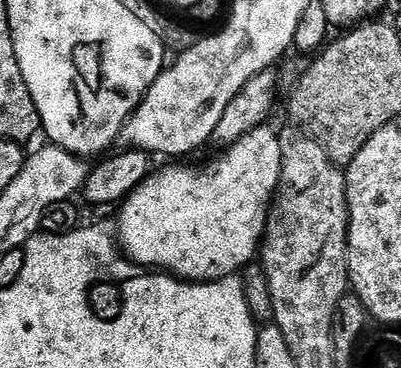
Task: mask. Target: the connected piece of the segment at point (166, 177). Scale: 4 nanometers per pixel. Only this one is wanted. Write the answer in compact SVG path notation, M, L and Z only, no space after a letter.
M265 124L248 132L219 153L219 158L208 166L166 166L163 170L155 169L121 203L120 246L125 255L142 268L161 268L187 282L215 282L217 278L237 275L251 265L262 245L266 218L278 193L282 167L281 137L279 131L269 128Z

